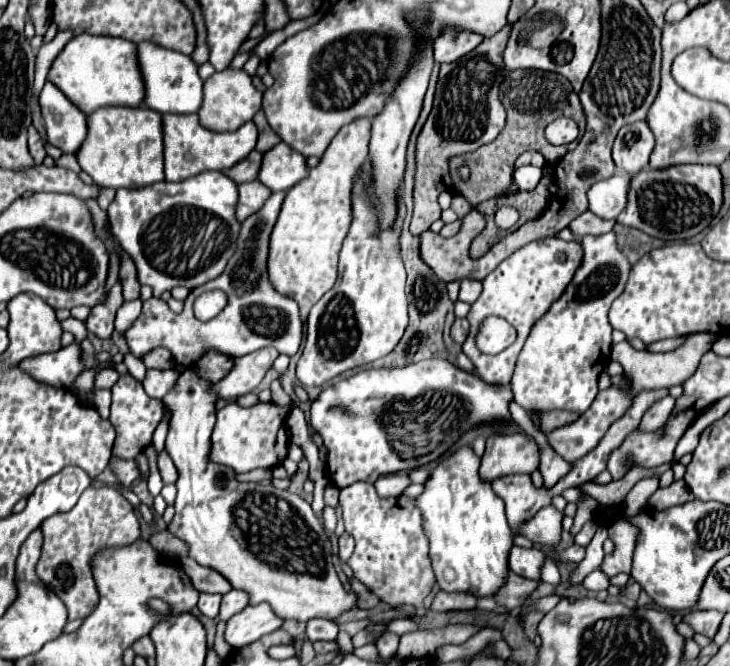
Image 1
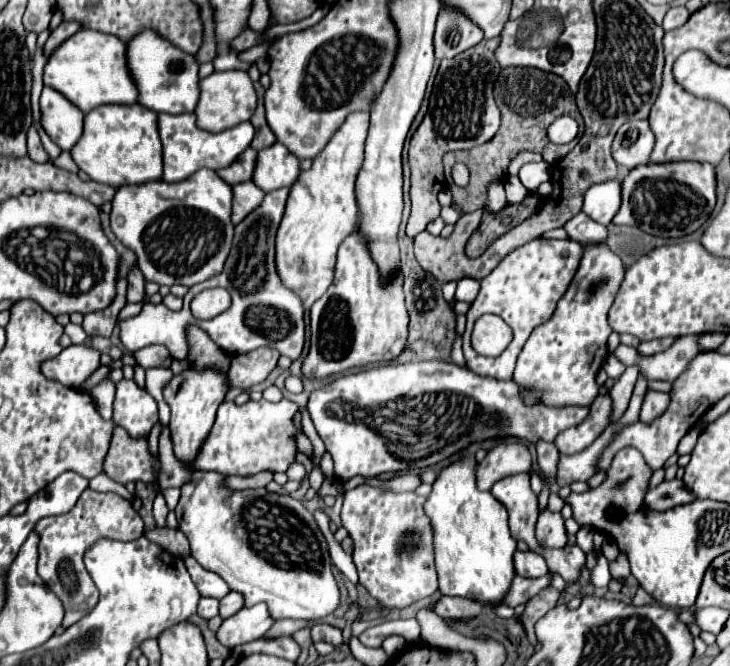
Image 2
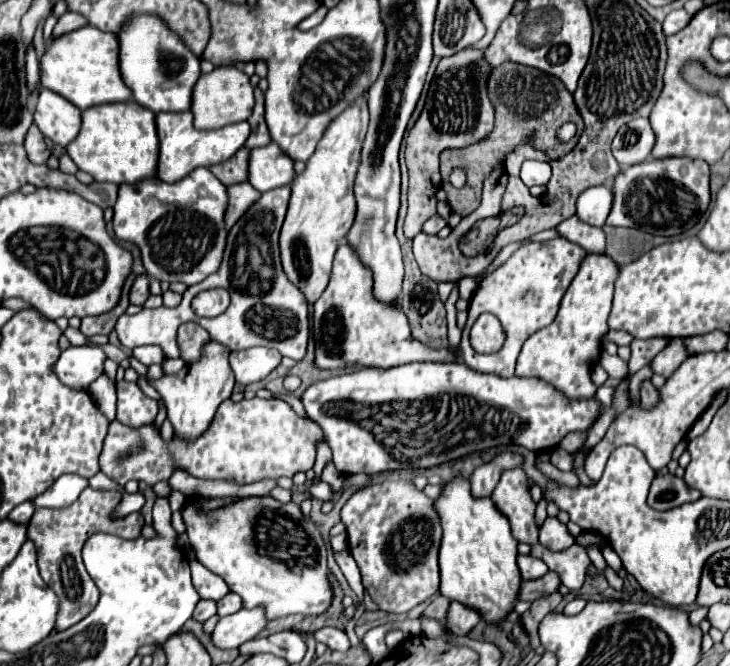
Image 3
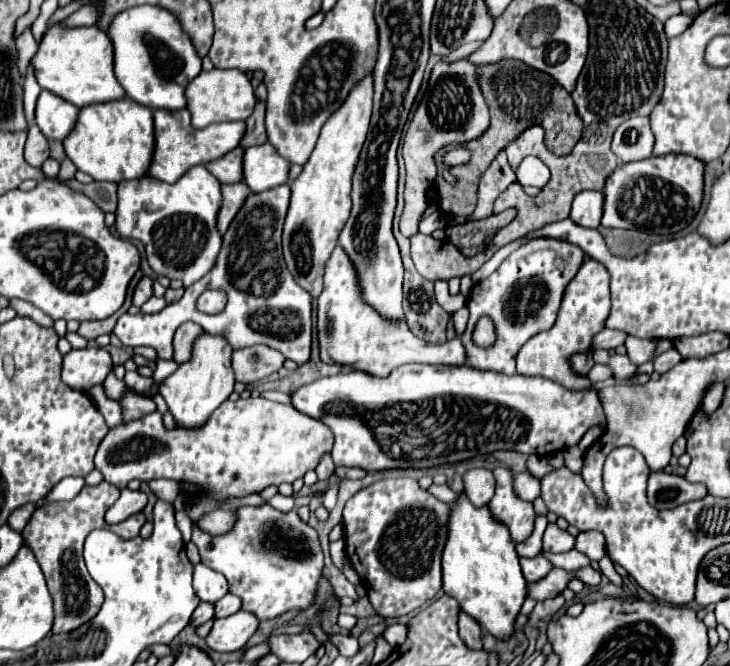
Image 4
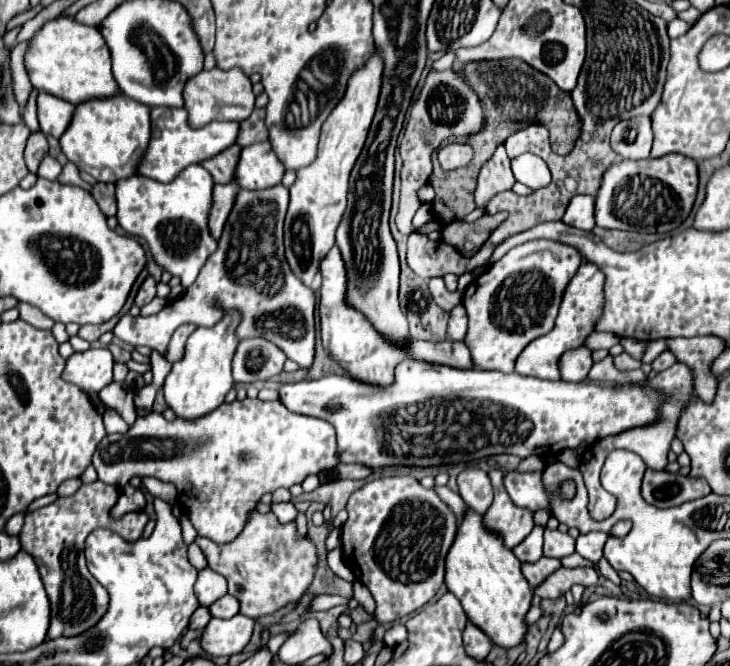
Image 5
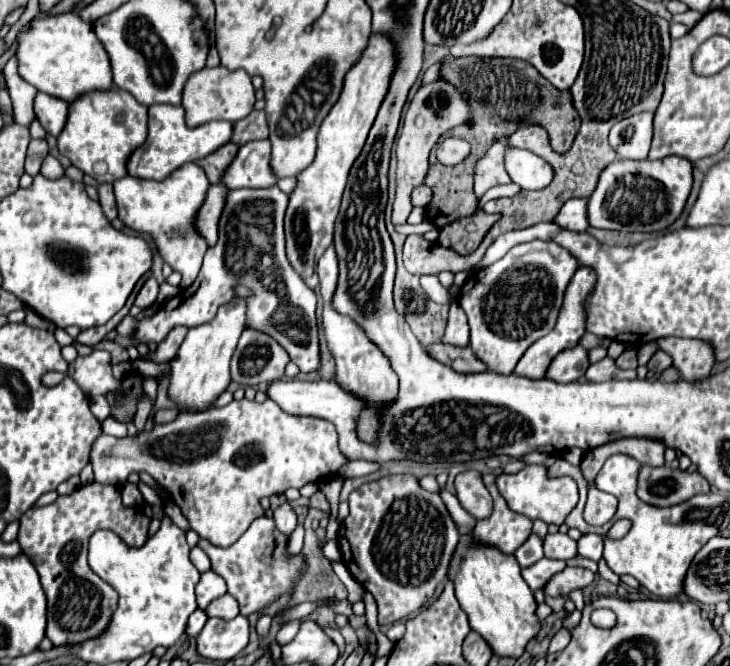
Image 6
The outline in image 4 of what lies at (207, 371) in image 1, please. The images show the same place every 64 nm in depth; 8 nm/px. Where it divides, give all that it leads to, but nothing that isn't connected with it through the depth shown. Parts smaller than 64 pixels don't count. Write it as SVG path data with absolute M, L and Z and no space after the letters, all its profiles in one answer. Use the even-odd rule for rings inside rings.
M186 322L176 330L176 334L174 334L174 356L172 356L174 362L182 364L190 358L192 338L196 338L198 332L202 332L202 326L198 326L194 322Z

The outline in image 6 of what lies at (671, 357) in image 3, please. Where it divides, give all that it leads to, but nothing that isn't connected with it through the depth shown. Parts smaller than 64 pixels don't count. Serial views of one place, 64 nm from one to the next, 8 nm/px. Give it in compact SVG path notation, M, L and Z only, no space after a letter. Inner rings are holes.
M656 350L656 354L648 362L648 368L654 370L654 372L664 372L670 366L672 366L672 358L666 352L662 352L662 350Z

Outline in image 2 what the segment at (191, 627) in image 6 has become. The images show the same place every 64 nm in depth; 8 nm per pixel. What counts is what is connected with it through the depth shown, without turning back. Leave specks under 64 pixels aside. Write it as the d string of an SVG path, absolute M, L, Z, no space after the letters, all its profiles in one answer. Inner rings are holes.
M200 598L198 602L198 616L202 616L204 620L210 620L218 614L218 600L216 598Z

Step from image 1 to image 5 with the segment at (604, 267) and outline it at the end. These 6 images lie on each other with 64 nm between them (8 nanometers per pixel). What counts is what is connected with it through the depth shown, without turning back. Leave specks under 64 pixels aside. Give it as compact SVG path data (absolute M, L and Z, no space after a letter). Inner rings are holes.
M582 262L578 272L574 274L574 278L570 280L564 298L562 298L562 306L560 306L560 314L556 318L556 326L552 328L552 332L548 332L546 336L536 338L536 342L530 342L524 352L518 356L516 362L516 372L524 374L524 376L536 376L536 378L546 378L546 380L560 380L560 372L558 372L558 358L572 348L580 348L584 344L584 340L588 338L588 334L592 332L596 320L602 314L602 306L604 306L604 274L600 272L600 268L596 264L590 262Z

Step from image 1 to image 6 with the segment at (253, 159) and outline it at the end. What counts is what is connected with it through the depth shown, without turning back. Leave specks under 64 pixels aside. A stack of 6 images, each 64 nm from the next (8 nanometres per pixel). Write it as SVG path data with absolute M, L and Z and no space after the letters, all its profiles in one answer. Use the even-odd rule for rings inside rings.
M230 142L230 144L224 144L224 148L212 152L212 156L204 156L204 160L198 160L196 164L206 172L210 184L218 184L222 172L234 160L236 152L238 152L238 146L234 142Z

